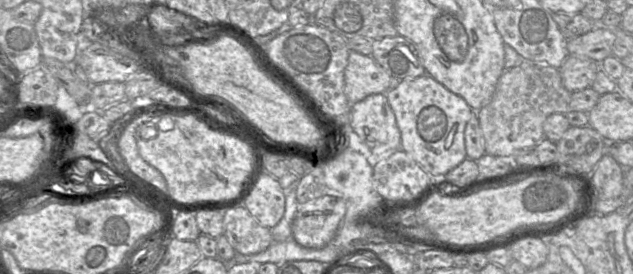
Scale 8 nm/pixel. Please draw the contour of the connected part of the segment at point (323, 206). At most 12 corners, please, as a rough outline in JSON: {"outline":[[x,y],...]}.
{"outline":[[329,194],[298,203],[291,236],[303,247],[333,239],[346,202]]}

